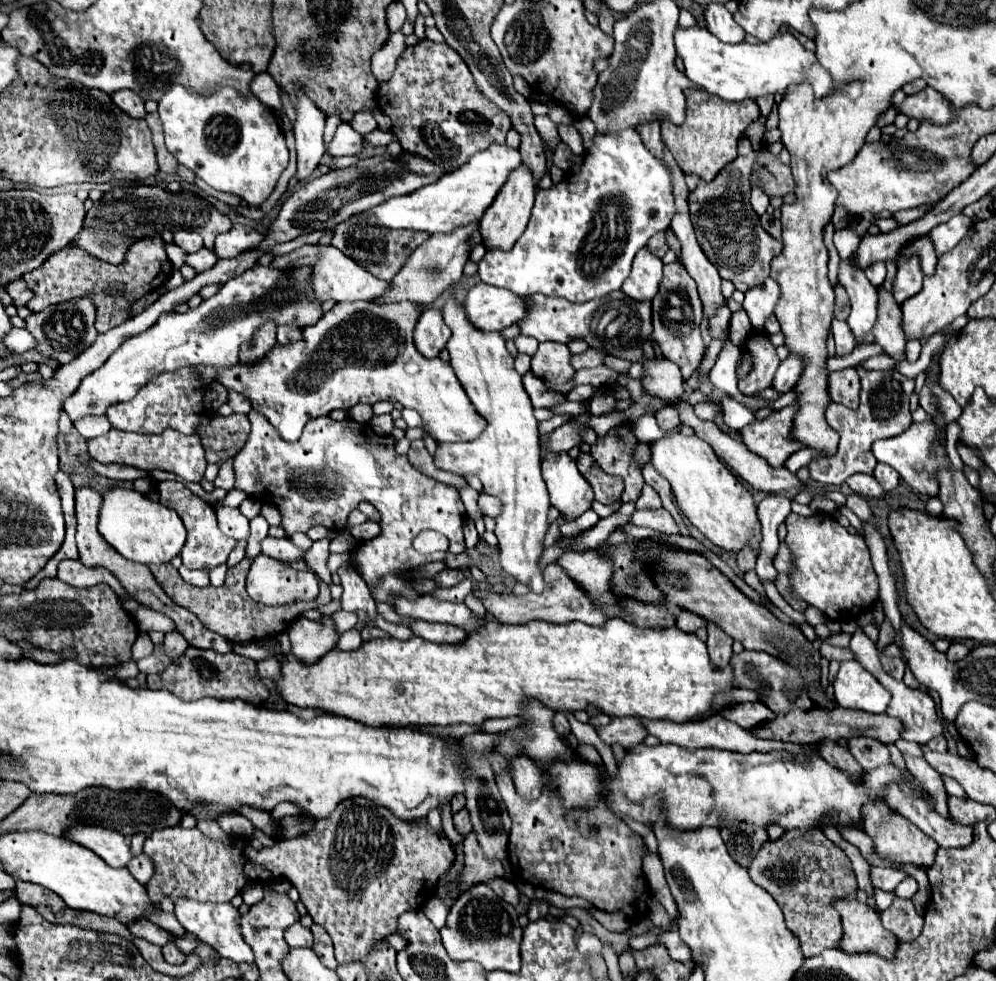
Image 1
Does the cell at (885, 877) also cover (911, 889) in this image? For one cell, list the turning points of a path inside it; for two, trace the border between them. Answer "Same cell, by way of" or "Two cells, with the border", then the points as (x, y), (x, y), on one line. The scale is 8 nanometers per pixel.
Two cells, with the border (894, 892), (897, 888), (897, 885), (899, 885), (899, 883), (901, 883), (901, 881), (903, 881), (905, 877), (909, 877)

